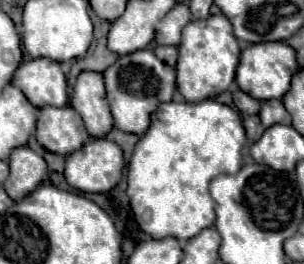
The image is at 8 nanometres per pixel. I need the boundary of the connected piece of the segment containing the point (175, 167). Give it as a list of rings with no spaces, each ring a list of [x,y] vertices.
[[[205,99],[201,103],[167,103],[151,115],[151,127],[135,145],[127,171],[127,195],[131,199],[131,211],[139,227],[153,239],[175,237],[191,239],[195,233],[215,223],[215,201],[209,193],[209,181],[221,173],[235,175],[241,169],[241,149],[247,143],[241,117],[229,105]]]

